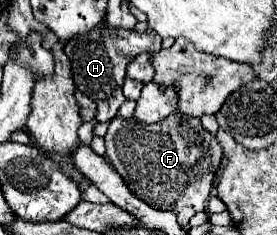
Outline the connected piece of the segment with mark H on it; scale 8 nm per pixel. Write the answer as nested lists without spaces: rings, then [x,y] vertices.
[[[99,22],[99,26],[95,26],[95,30],[81,34],[79,38],[73,38],[71,42],[65,42],[63,52],[67,54],[67,58],[71,62],[73,80],[75,80],[75,86],[77,86],[75,100],[79,102],[81,120],[89,122],[89,120],[97,118],[97,122],[111,122],[117,116],[119,106],[125,102],[125,96],[123,96],[123,90],[121,90],[125,72],[121,72],[121,64],[125,64],[123,66],[123,70],[125,70],[127,64],[137,54],[157,52],[159,48],[161,48],[161,38],[153,30],[137,32],[137,30],[123,30],[123,28],[111,28],[111,26],[103,28],[103,22]]]

